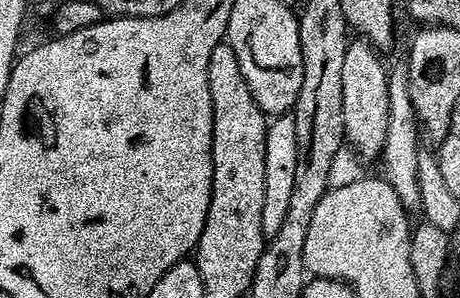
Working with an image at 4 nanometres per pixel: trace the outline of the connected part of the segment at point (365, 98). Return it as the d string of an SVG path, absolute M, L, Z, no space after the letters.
M358 37L347 42L342 67L344 88L345 142L363 157L381 156L384 149L384 133L388 133L388 67L382 64L373 43Z

